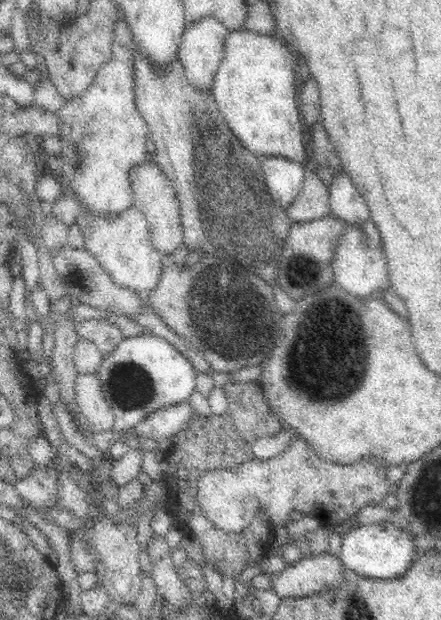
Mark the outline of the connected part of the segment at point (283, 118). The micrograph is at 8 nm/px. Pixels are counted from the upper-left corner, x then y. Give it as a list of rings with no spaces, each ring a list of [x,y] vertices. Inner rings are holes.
[[[243,27],[230,32],[210,93],[228,129],[248,152],[260,159],[280,156],[303,167],[306,144],[294,87],[297,65],[288,47],[272,35],[260,36]]]

